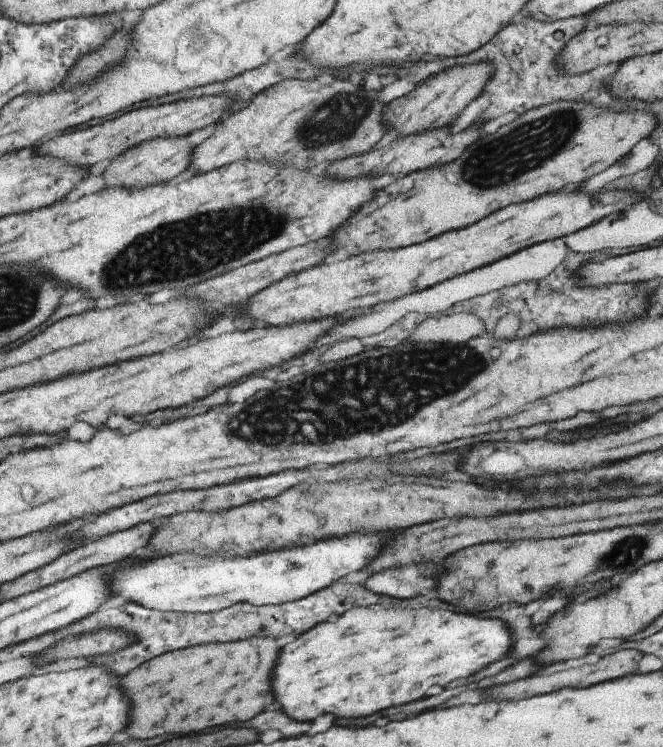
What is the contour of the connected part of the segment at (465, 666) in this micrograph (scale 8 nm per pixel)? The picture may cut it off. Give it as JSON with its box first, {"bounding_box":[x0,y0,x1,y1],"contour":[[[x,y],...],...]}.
{"bounding_box":[269,608,509,722],"contour":[[[353,608],[335,622],[323,622],[285,644],[269,674],[281,712],[297,722],[321,714],[363,718],[385,708],[415,702],[431,686],[461,680],[509,649],[509,632],[499,620],[481,620],[427,608]]]}

